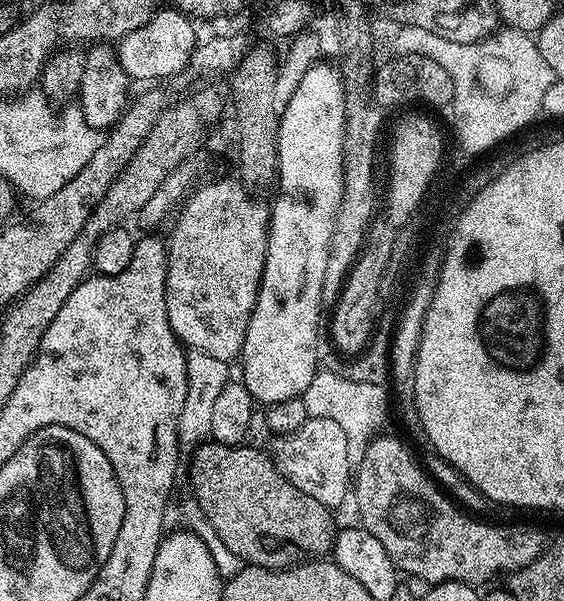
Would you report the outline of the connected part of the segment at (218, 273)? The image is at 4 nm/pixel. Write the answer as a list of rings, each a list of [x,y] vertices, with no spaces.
[[[238,179],[199,184],[181,206],[182,214],[168,236],[166,254],[166,306],[168,323],[183,346],[204,351],[214,361],[233,362],[241,354],[248,323],[256,308],[266,244],[270,234],[270,205],[254,201],[255,194]]]

